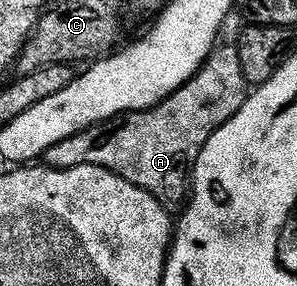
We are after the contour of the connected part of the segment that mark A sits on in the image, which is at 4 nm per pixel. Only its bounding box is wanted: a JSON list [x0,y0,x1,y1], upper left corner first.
[43,44,250,206]

